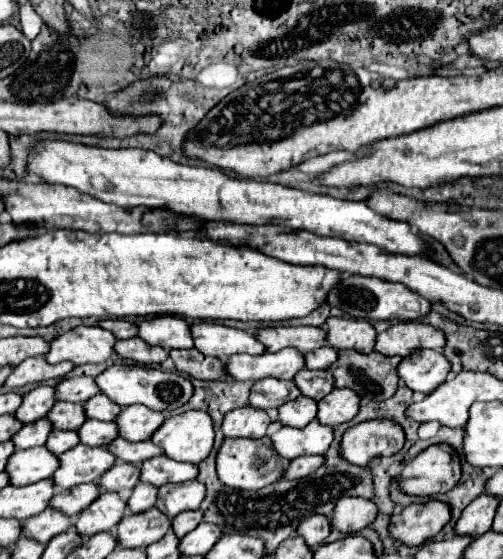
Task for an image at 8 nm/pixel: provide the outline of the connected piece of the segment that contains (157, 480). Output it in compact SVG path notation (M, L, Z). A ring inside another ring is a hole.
M155 456L151 460L145 460L141 464L141 482L153 484L153 486L163 486L169 482L187 482L195 478L195 464L187 462L175 462L167 456Z

